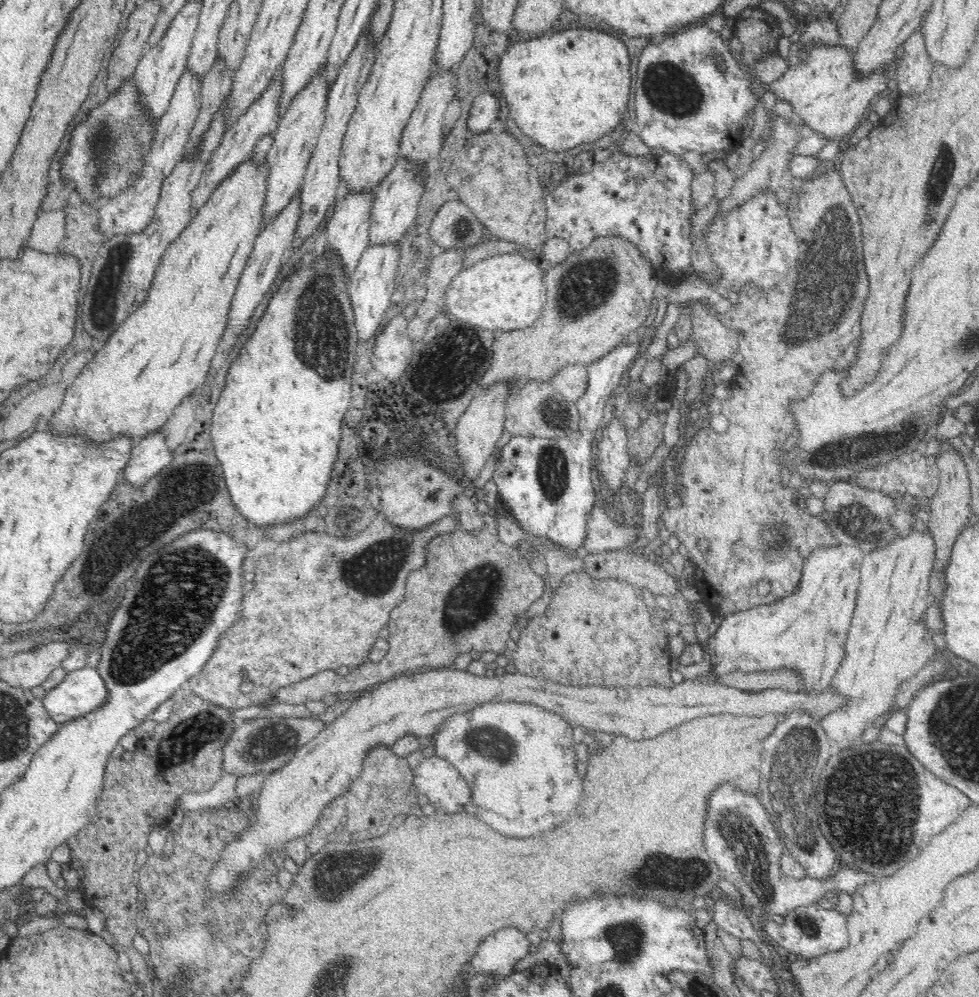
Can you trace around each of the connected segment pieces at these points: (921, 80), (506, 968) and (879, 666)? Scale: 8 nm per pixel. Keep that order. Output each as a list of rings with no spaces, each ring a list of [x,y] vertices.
[[[921,27],[901,46],[897,60],[896,80],[898,80],[897,90],[900,95],[922,94],[924,90],[928,90],[934,66],[926,51]]]
[[[506,928],[486,938],[476,956],[468,962],[468,973],[493,974],[497,978],[510,976],[514,964],[529,953],[530,940],[516,928]]]
[[[920,525],[917,530],[909,533],[907,537],[899,537],[892,541],[890,545],[878,547],[870,554],[864,556],[860,564],[860,584],[854,600],[854,618],[850,622],[850,638],[846,642],[846,658],[842,660],[832,686],[840,690],[847,696],[847,705],[838,712],[826,716],[820,722],[828,738],[834,742],[840,742],[840,746],[848,746],[850,742],[859,740],[858,736],[864,732],[866,726],[870,726],[877,718],[880,718],[890,706],[894,705],[894,694],[902,682],[910,676],[917,675],[926,662],[934,656],[936,646],[934,646],[934,635],[928,626],[921,628],[918,619],[928,610],[928,582],[930,574],[936,573],[935,564],[936,545],[929,530],[924,530]]]

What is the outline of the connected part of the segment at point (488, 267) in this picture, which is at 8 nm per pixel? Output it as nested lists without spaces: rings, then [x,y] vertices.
[[[500,254],[480,260],[458,272],[445,290],[446,313],[455,320],[470,322],[496,333],[526,328],[536,322],[546,302],[542,270],[522,254]]]

